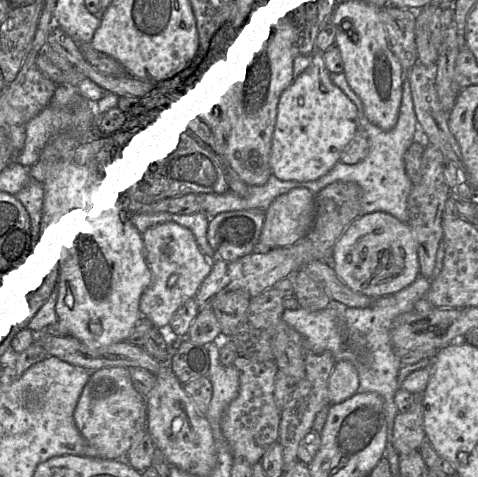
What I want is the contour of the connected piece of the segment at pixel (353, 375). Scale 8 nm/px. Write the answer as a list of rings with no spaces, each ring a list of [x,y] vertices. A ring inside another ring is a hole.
[[[346,360],[335,364],[328,381],[330,404],[342,403],[359,390],[359,375],[355,365]]]

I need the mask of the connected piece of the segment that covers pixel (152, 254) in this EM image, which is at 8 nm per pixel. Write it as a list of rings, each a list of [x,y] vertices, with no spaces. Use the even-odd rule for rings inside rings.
[[[174,222],[157,224],[142,233],[144,258],[151,271],[151,282],[142,293],[139,310],[152,325],[163,330],[176,310],[194,298],[204,279],[212,271],[202,255],[193,233]]]

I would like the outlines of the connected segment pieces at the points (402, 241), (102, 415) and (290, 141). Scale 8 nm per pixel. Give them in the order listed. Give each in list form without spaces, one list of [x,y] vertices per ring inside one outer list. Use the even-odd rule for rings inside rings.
[[[386,212],[356,218],[336,242],[330,266],[351,290],[371,298],[395,294],[420,274],[417,243],[410,227]]]
[[[106,367],[92,372],[74,411],[80,434],[92,445],[102,459],[123,460],[146,430],[146,397],[137,392],[130,372],[124,367]]]
[[[316,50],[312,64],[283,91],[277,106],[270,166],[282,181],[308,182],[326,175],[338,162],[360,127],[358,110],[330,78],[323,54]]]

